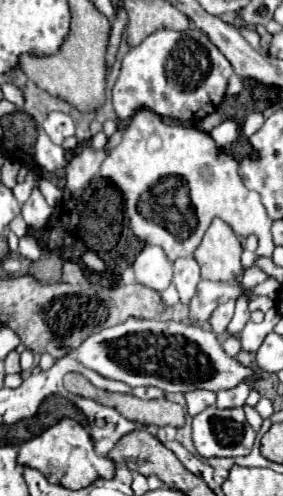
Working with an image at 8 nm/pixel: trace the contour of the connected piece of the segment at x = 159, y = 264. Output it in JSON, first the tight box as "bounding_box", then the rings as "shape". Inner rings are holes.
{"bounding_box":[132,245,172,293],"shape":[[[146,245],[134,259],[132,267],[136,281],[150,289],[156,289],[158,293],[162,293],[172,283],[172,263],[168,261],[164,249],[156,245]]]}

